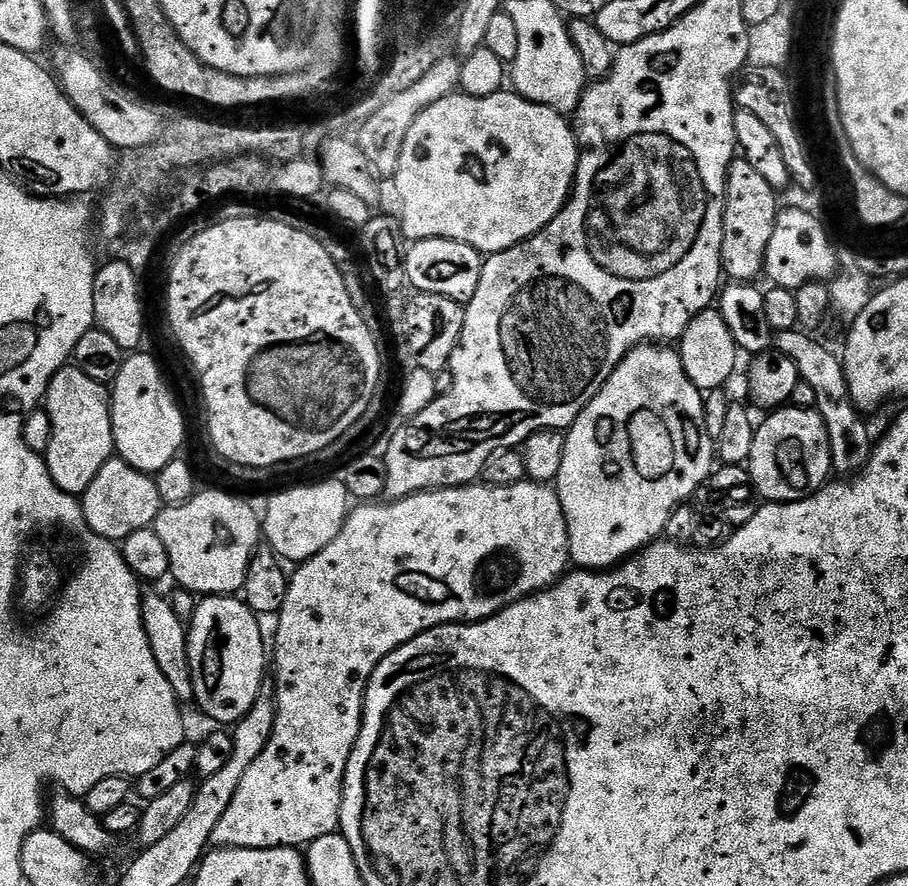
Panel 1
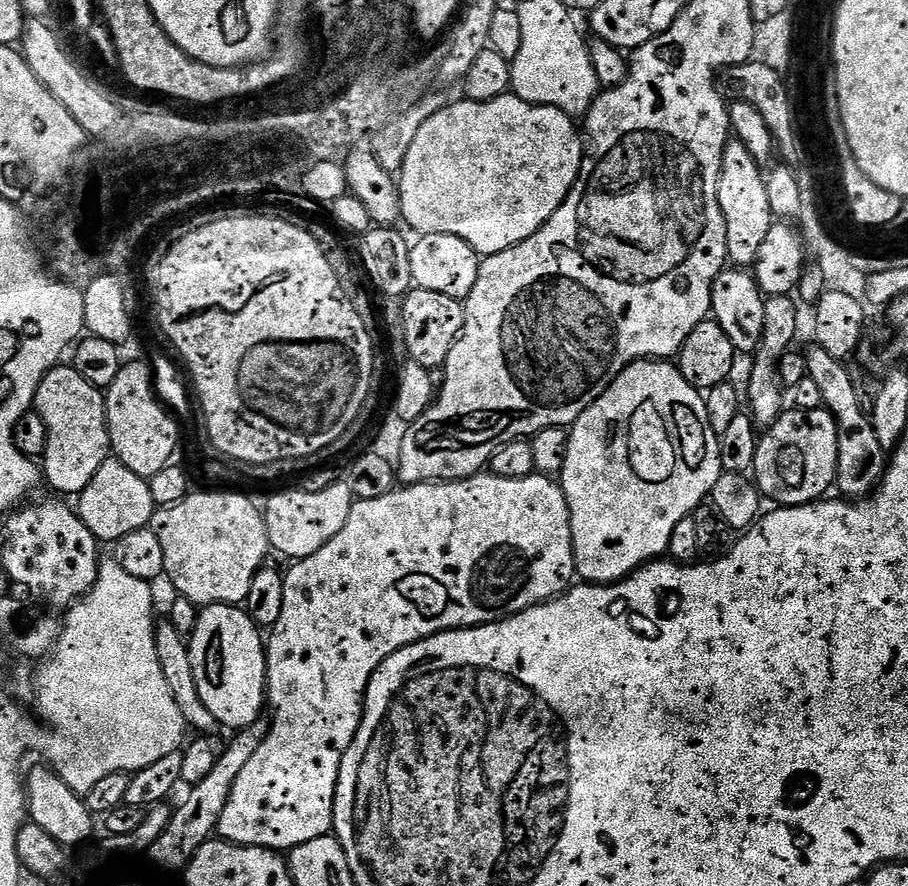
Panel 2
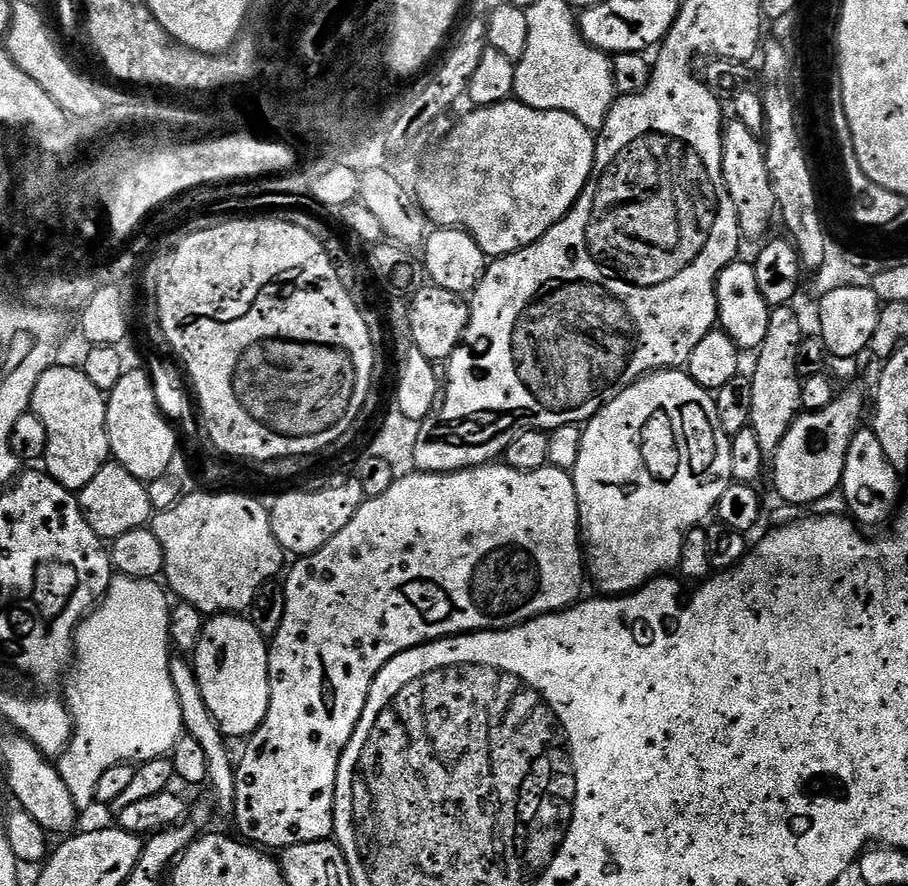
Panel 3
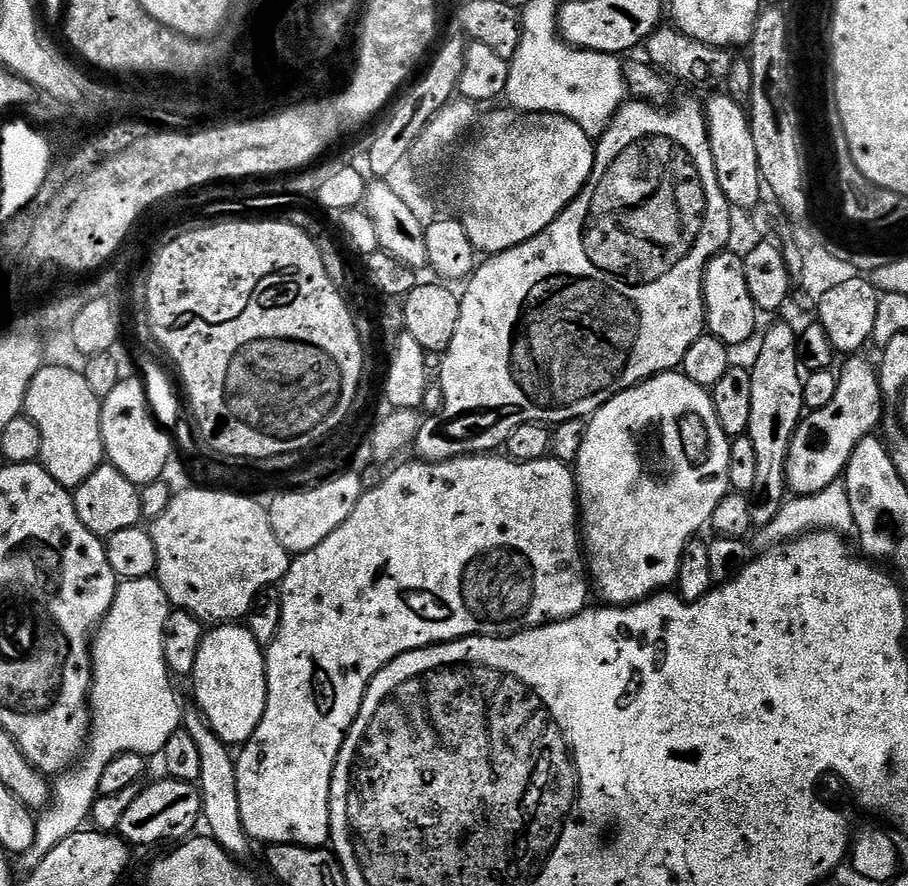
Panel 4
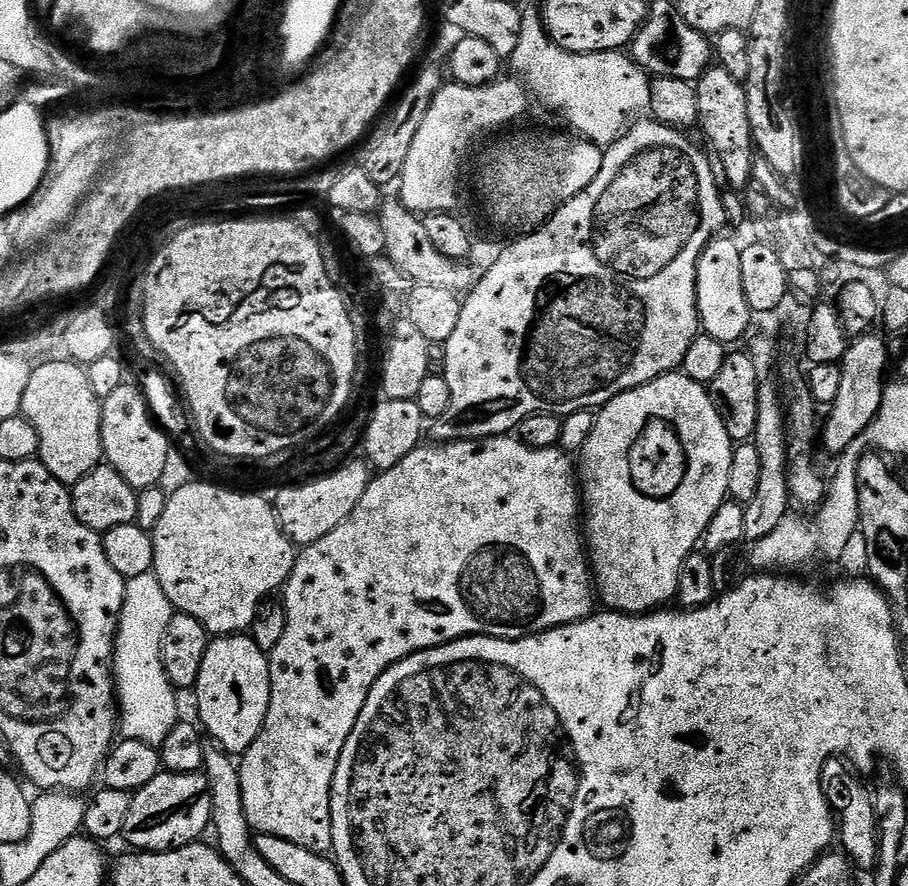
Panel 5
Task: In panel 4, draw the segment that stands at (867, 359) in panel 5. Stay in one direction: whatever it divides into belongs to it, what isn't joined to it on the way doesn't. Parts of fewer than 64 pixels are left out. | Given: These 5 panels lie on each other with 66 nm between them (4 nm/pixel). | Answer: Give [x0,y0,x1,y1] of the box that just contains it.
[786,358,885,497]

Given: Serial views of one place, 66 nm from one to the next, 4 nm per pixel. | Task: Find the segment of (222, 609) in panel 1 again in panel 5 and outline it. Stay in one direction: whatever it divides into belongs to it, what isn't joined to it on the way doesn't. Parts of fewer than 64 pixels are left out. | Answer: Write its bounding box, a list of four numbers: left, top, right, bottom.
[194,634,272,754]

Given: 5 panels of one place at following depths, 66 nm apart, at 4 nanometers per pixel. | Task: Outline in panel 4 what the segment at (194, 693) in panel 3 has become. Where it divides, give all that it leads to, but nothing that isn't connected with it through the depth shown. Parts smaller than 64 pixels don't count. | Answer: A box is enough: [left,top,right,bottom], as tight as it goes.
[182,711,254,861]

